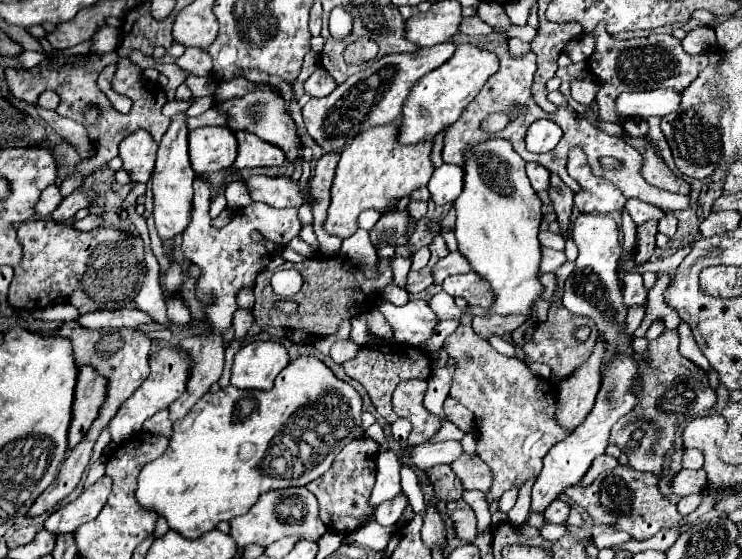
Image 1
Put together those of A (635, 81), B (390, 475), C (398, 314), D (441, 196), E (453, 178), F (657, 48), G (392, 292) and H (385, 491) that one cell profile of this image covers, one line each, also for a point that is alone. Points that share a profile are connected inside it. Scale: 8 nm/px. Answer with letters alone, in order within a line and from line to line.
A F
B H
C
D E
G

